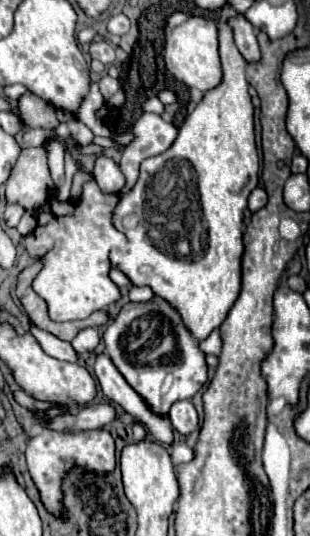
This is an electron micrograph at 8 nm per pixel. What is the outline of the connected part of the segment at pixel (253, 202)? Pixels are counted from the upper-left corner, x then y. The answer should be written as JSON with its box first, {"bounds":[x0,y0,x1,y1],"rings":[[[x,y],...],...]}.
{"bounds":[248,188,266,212],"rings":[[[254,188],[252,194],[250,194],[250,198],[248,198],[248,208],[250,208],[252,212],[256,212],[256,210],[260,210],[264,204],[266,204],[266,192],[264,192],[264,188]]]}

